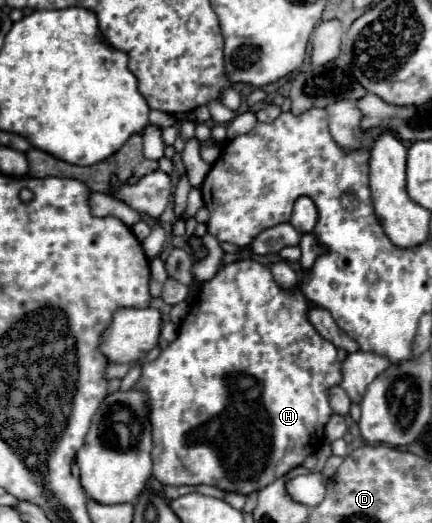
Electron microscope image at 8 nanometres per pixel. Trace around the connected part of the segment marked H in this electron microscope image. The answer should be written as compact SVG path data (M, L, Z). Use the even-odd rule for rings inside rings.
M242 259L224 265L210 281L202 283L196 301L190 305L190 313L180 325L180 333L176 341L172 341L156 361L142 365L142 377L136 385L138 389L144 389L150 397L150 421L152 421L152 435L154 435L154 449L152 449L154 477L162 485L180 487L180 485L196 485L196 479L212 479L214 485L224 491L236 491L248 495L276 481L290 469L302 465L302 461L308 455L318 451L320 441L324 437L324 425L332 415L328 403L328 391L342 381L342 365L336 357L338 355L336 347L324 337L320 337L320 333L316 333L314 325L308 321L308 309L310 309L308 301L300 289L282 289L276 283L270 267L252 259Z

